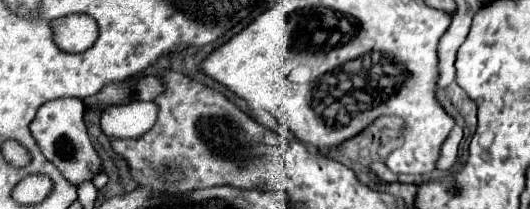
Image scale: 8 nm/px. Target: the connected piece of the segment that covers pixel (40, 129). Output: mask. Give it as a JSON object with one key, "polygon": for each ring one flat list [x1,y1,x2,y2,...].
{"polygon":[[57,98,45,102,39,110,35,120,31,122,29,130,35,138,37,146,41,148,41,154,57,166,57,170,73,184,79,184,83,180,91,180,95,172,103,170,101,158,97,156,95,148,91,146,91,140,87,136,87,126,83,122,85,104,79,98]]}

